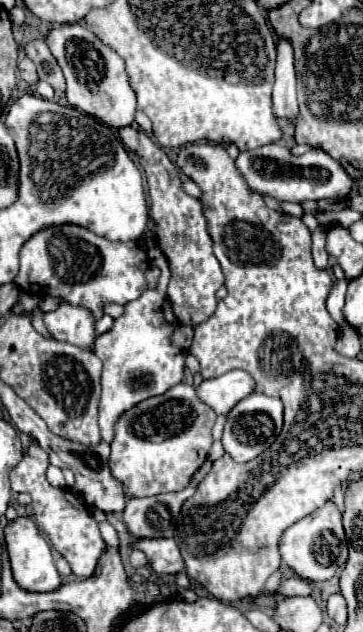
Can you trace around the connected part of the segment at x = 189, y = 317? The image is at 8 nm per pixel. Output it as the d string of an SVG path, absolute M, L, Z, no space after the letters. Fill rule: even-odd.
M128 126L120 130L120 138L130 154L138 156L136 162L142 166L146 180L148 180L148 194L150 194L150 216L156 224L156 240L164 256L170 264L170 284L168 284L168 298L172 302L172 310L182 324L196 328L198 324L206 322L216 310L216 292L224 286L222 268L212 252L212 238L208 234L204 204L186 194L182 188L182 178L178 176L176 166L172 160L136 126Z

